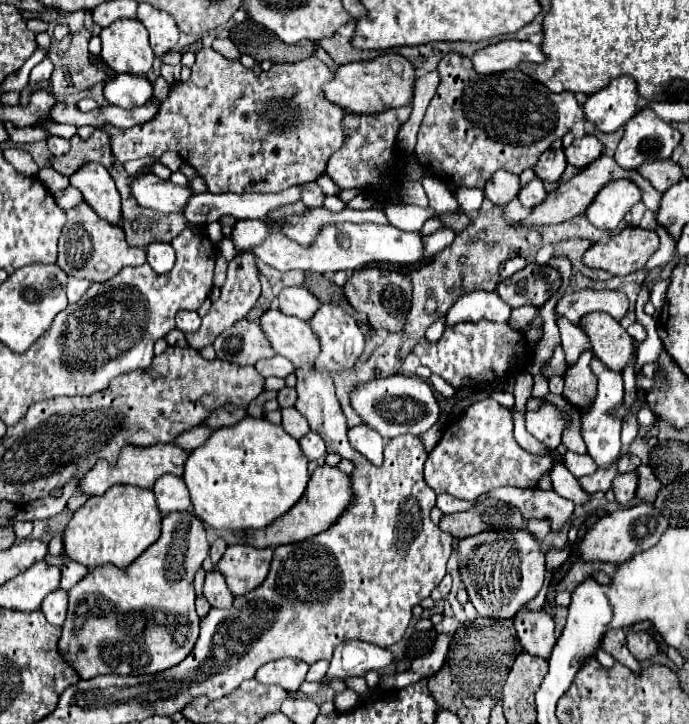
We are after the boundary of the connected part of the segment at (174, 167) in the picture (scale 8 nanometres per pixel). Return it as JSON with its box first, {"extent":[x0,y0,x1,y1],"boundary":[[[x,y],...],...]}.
{"extent":[159,152,183,172],"boundary":[[[163,152],[163,156],[161,156],[159,160],[161,160],[161,164],[165,164],[167,168],[171,168],[171,172],[177,172],[179,166],[181,166],[181,162],[183,162],[177,152]]]}

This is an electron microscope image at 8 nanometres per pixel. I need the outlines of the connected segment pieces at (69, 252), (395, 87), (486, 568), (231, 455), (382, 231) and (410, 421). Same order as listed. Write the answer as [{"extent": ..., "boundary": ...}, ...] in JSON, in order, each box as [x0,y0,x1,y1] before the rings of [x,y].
[{"extent":[57,202,147,282],"boundary":[[[81,202],[79,206],[67,210],[67,224],[59,240],[59,260],[57,260],[59,268],[67,276],[105,282],[111,280],[121,268],[141,266],[145,260],[147,260],[145,250],[129,246],[125,242],[123,228],[117,224],[109,224],[107,220],[101,220],[87,202]]]},{"extent":[325,52,415,114],"boundary":[[[389,52],[375,60],[351,62],[335,72],[335,78],[325,84],[327,100],[351,110],[353,114],[379,114],[391,108],[401,108],[413,102],[415,94],[415,66],[401,54]]]},{"extent":[459,530,545,620],"boundary":[[[527,530],[481,532],[459,542],[459,572],[479,616],[513,620],[519,608],[539,594],[545,578],[545,556]]]},{"extent":[183,416,309,530],"boundary":[[[247,416],[233,428],[219,428],[205,446],[193,450],[183,480],[189,488],[195,514],[217,530],[257,530],[291,510],[303,496],[309,472],[299,442],[281,426],[265,418]]]},{"extent":[247,222,423,272],"boundary":[[[271,222],[265,240],[259,246],[249,248],[247,252],[255,254],[265,264],[277,270],[311,270],[311,272],[337,272],[337,270],[359,270],[369,262],[393,262],[409,264],[423,258],[421,232],[403,232],[395,226],[377,226],[377,224],[351,224],[351,222],[333,222],[325,224],[311,246],[301,246],[295,240],[289,240],[281,232],[281,222]]]},{"extent":[351,374,441,438],"boundary":[[[403,374],[361,384],[357,390],[353,390],[351,404],[365,424],[369,424],[381,436],[389,438],[395,438],[399,434],[423,434],[439,420],[441,414],[431,386],[421,378],[411,378]]]}]

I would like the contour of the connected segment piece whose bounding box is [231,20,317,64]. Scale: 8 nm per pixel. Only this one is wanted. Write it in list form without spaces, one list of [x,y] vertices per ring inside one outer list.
[[[245,20],[233,26],[231,40],[239,46],[241,54],[249,54],[257,62],[271,60],[273,64],[299,62],[303,58],[309,58],[317,48],[315,42],[299,42],[287,46],[283,40],[277,40],[277,36],[271,30],[267,30],[261,24],[255,24],[253,20]]]

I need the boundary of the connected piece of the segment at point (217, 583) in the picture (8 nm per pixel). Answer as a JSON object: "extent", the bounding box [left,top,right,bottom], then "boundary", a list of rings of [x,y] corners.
{"extent":[203,570,233,608],"boundary":[[[219,570],[207,572],[203,596],[207,598],[207,602],[213,608],[231,608],[233,606],[233,594],[229,592],[229,588],[225,584],[225,578],[221,576]]]}

